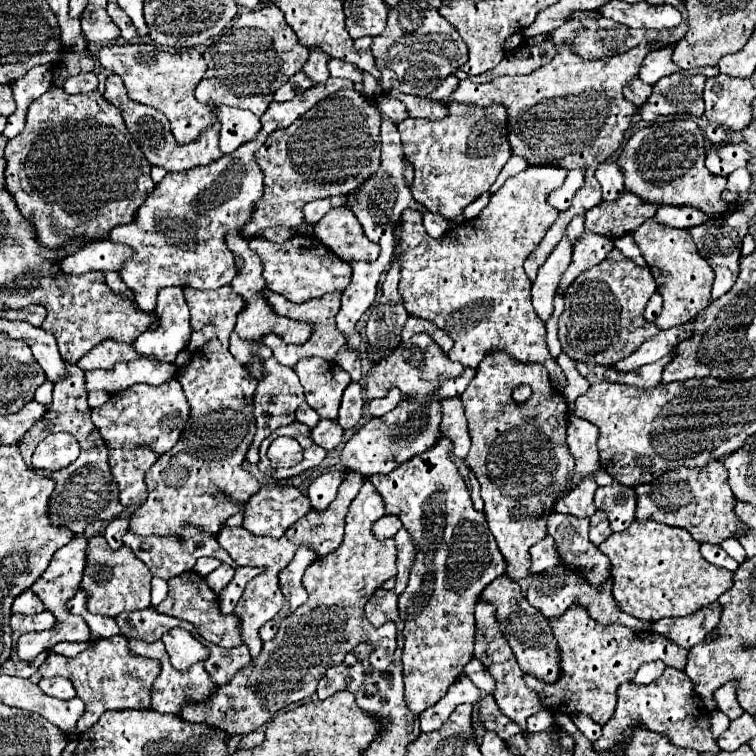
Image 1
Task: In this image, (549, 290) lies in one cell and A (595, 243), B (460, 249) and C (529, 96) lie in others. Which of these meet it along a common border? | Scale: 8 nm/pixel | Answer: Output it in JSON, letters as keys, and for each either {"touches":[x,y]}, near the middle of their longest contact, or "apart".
{"A":{"touches":[566,267]},"B":{"touches":[533,306]},"C":{"touches":[546,258]}}

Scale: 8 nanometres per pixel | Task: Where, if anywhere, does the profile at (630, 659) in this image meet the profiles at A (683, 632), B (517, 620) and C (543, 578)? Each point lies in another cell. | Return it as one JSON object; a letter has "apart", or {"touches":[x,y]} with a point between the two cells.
{"A":{"touches":[669,639]},"B":{"touches":[559,659]},"C":{"touches":[598,621]}}

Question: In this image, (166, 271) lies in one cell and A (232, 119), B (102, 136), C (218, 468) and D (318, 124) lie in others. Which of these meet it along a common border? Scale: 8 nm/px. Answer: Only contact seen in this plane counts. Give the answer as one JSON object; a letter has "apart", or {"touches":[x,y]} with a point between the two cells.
{"A":{"touches":[248,141]},"B":{"touches":[134,215]},"C":{"touches":[206,290]},"D":{"touches":[265,140]}}

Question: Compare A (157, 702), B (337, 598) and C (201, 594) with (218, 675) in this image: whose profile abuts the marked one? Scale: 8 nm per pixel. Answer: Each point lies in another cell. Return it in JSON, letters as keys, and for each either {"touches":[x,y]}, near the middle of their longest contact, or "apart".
{"A":{"touches":[210,674]},"B":{"touches":[235,674]},"C":{"touches":[228,647]}}

